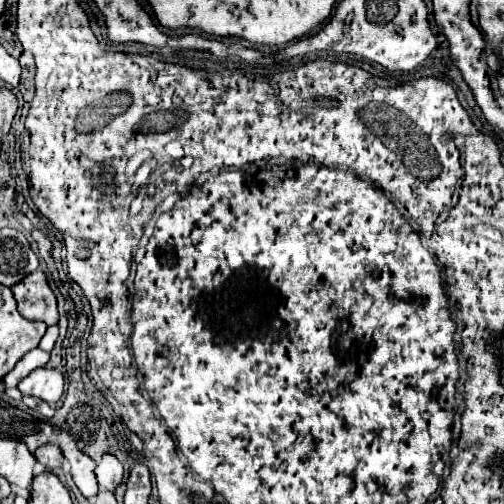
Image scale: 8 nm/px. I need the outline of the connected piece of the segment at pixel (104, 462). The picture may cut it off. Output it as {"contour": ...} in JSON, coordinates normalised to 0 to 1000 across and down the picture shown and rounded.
{"contour":[[[206,901],[202,913],[194,917],[190,925],[190,948],[194,948],[194,960],[210,972],[230,972],[230,964],[242,956],[242,921],[230,905],[222,901]]]}

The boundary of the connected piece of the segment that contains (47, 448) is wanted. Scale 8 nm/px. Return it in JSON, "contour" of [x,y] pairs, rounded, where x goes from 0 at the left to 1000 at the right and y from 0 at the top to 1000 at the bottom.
{"contour":[[[87,881],[87,885],[75,885],[71,897],[67,897],[71,913],[79,921],[87,921],[91,933],[107,933],[123,921],[127,905],[123,905],[123,893],[115,885],[103,885],[103,881]]]}

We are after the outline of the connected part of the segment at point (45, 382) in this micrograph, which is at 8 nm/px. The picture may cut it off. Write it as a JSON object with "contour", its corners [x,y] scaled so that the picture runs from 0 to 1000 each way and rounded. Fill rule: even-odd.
{"contour":[[[71,730],[36,762],[36,774],[44,782],[60,782],[95,802],[107,802],[127,778],[127,746],[111,730]]]}

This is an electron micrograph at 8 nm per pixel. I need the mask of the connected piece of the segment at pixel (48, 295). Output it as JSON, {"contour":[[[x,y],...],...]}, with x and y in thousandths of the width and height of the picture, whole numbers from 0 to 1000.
{"contour":[[[83,536],[56,544],[28,571],[28,587],[36,595],[36,615],[56,635],[83,635],[95,647],[115,639],[111,587],[95,567],[95,552]]]}

